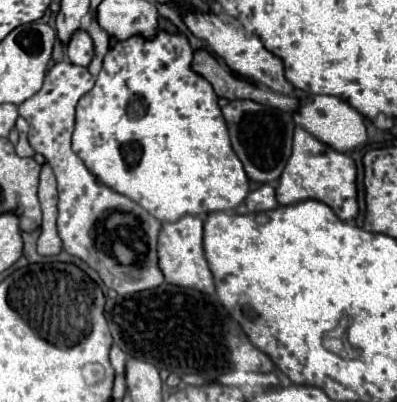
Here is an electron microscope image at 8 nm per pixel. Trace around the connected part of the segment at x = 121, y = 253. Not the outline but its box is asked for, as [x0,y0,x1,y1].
[18,62,164,294]

